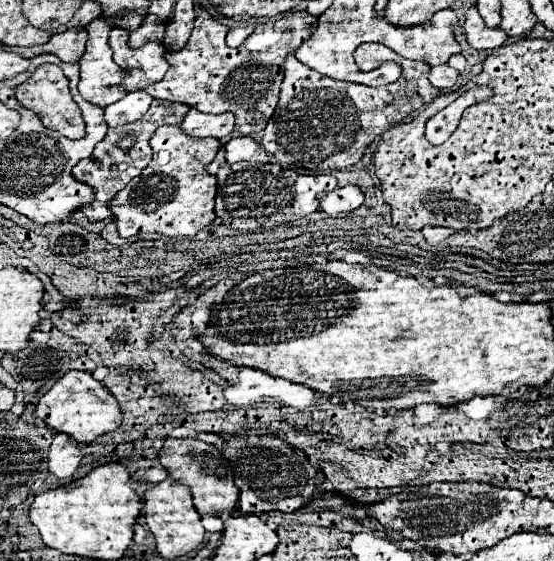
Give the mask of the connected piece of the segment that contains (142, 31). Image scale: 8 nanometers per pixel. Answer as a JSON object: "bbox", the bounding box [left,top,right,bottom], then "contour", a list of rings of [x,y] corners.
{"bbox":[129,17,167,49],"contour":[[[145,17],[143,25],[137,31],[129,33],[129,47],[137,49],[137,47],[143,47],[149,41],[159,41],[161,43],[165,39],[165,27],[167,27],[167,23],[163,19]]]}

